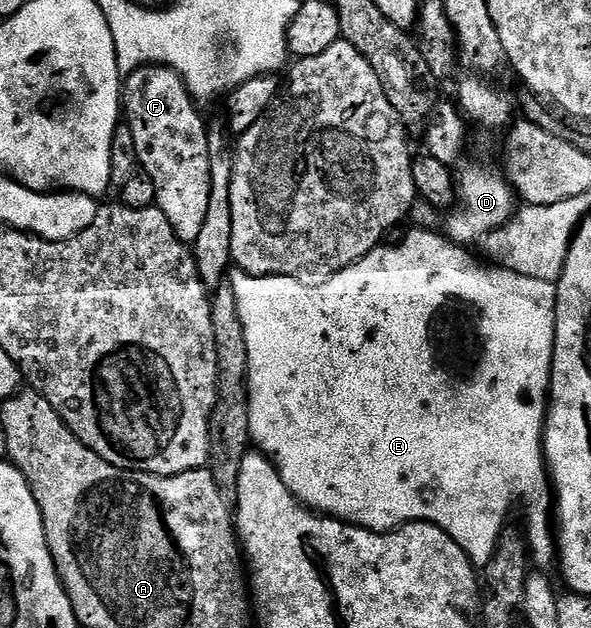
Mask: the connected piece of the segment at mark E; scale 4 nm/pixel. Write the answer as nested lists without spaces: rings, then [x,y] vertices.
[[[414,228],[411,234],[403,240],[399,246],[379,245],[377,250],[371,254],[366,254],[359,262],[353,262],[348,268],[333,274],[324,284],[309,286],[300,284],[300,280],[273,274],[272,276],[256,276],[255,274],[245,274],[243,270],[235,269],[229,275],[228,284],[236,296],[236,308],[240,308],[240,324],[244,324],[244,340],[248,344],[248,380],[247,388],[250,389],[250,436],[253,445],[261,453],[271,459],[274,467],[277,468],[279,476],[284,480],[284,484],[292,492],[292,496],[297,498],[303,506],[309,506],[311,510],[327,515],[331,518],[339,518],[342,522],[351,522],[353,526],[363,526],[365,530],[377,530],[379,532],[389,532],[405,526],[408,522],[430,522],[436,528],[440,528],[456,544],[460,544],[462,551],[470,557],[470,565],[475,568],[484,568],[488,560],[494,555],[494,550],[498,547],[498,537],[502,535],[504,527],[507,525],[506,517],[510,514],[510,509],[517,502],[522,502],[526,509],[526,526],[524,525],[524,537],[528,543],[529,553],[532,555],[532,562],[538,568],[546,568],[549,562],[553,563],[556,558],[556,538],[552,533],[552,482],[548,477],[548,467],[544,457],[544,431],[546,429],[546,412],[548,409],[548,391],[550,389],[550,365],[554,359],[554,316],[548,312],[547,304],[552,304],[558,299],[558,288],[553,282],[544,280],[530,279],[528,276],[518,275],[514,271],[508,271],[499,265],[481,266],[472,255],[469,254],[465,245],[451,242],[449,238],[441,233],[435,232],[430,228]]]

